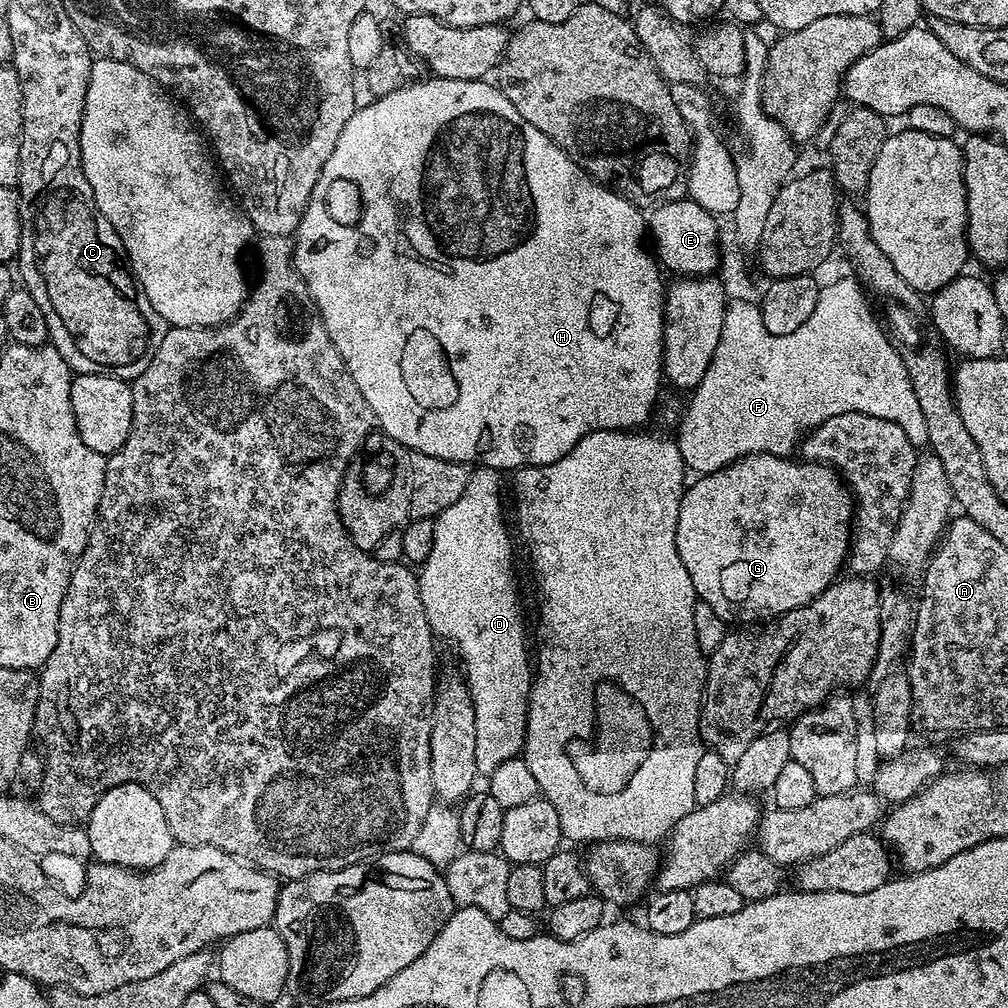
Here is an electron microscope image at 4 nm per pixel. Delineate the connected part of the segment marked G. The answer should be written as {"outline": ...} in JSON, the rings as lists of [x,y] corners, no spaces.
{"outline":[[[769,452],[750,454],[743,456],[741,460],[735,460],[733,464],[727,464],[717,472],[697,475],[696,481],[692,485],[689,483],[683,489],[676,536],[678,555],[682,558],[682,566],[686,566],[686,574],[690,574],[690,582],[694,582],[699,603],[710,606],[710,610],[714,610],[714,614],[718,614],[718,618],[722,618],[729,626],[752,626],[757,622],[767,622],[777,616],[784,616],[790,610],[798,610],[798,606],[806,606],[814,598],[822,595],[841,575],[845,567],[850,547],[850,529],[854,524],[852,493],[836,469],[819,462],[801,462],[799,459],[796,459],[797,461],[792,459],[775,456]]]}

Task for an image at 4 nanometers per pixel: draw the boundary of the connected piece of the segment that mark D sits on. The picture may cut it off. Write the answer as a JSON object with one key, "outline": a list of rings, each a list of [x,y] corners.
{"outline":[[[483,466],[469,471],[466,487],[454,506],[446,506],[446,510],[435,517],[434,547],[418,572],[422,606],[433,637],[449,640],[464,663],[462,675],[468,681],[468,693],[472,695],[474,730],[478,738],[474,758],[476,771],[480,774],[498,770],[502,762],[517,759],[523,753],[528,695],[532,692],[534,679],[533,658],[544,635],[545,595],[540,568],[535,568],[531,562],[512,564],[512,544],[502,522],[500,476],[497,469]]]}

